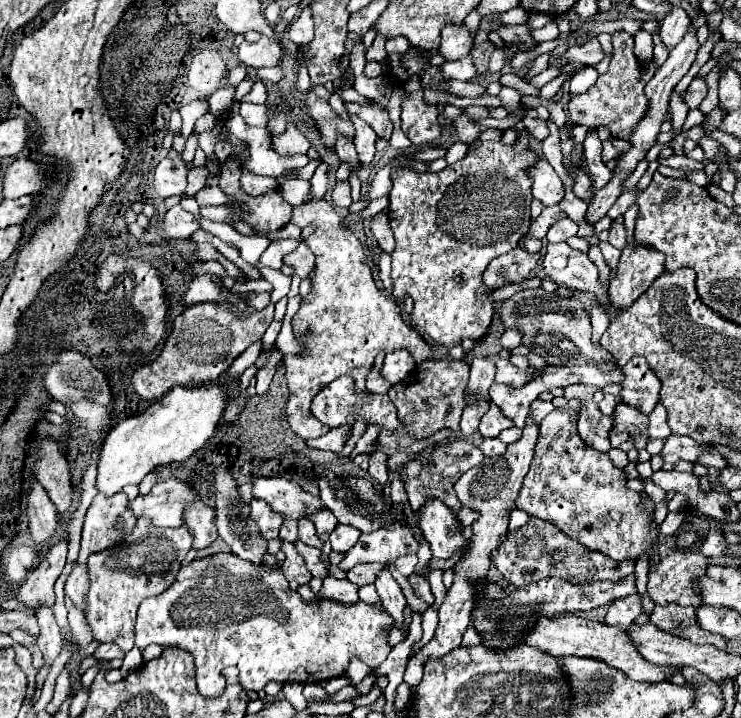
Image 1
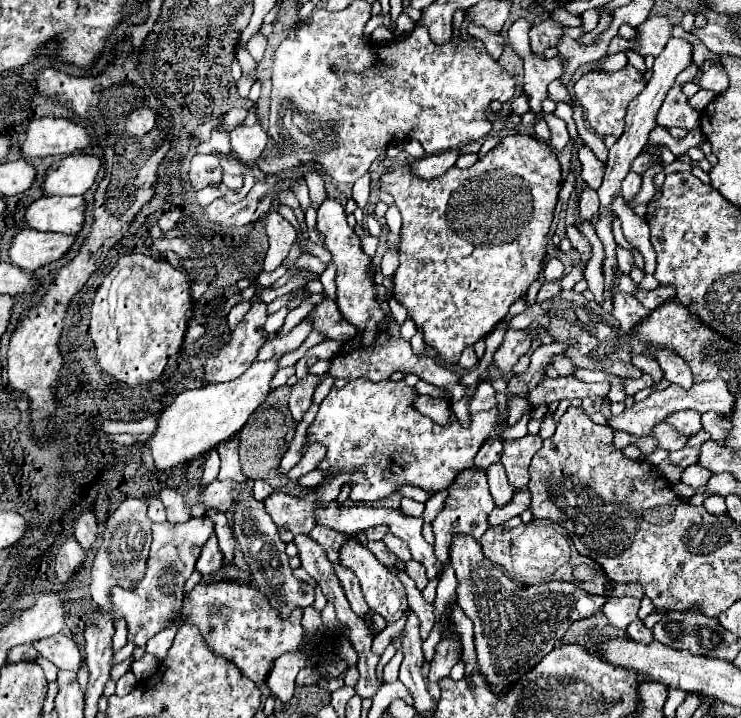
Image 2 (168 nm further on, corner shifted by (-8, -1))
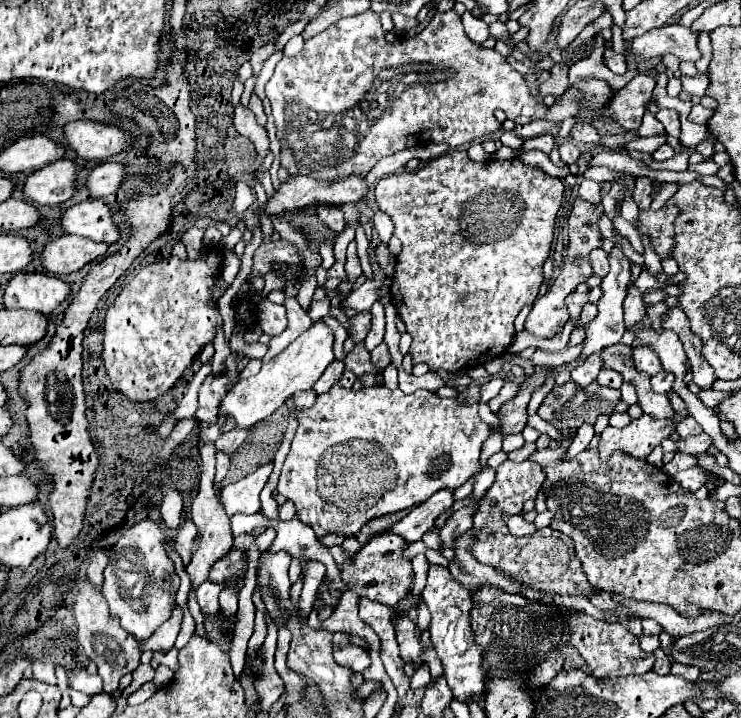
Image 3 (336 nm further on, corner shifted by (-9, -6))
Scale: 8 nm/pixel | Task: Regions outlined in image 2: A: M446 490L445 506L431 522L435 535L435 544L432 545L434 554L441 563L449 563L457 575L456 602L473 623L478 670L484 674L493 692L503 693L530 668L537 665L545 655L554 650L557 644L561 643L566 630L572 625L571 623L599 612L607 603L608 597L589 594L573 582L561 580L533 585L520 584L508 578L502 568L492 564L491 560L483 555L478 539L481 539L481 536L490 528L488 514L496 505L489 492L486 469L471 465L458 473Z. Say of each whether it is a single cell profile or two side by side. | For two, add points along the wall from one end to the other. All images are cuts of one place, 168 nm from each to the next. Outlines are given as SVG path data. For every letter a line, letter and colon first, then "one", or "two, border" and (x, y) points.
A: two, border (477, 539), (467, 532), (456, 532), (449, 541), (449, 562)

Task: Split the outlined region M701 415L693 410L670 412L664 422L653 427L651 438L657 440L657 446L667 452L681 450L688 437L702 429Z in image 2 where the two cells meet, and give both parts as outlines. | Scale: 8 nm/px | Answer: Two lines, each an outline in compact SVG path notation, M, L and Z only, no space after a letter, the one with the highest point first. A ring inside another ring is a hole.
M679 410L678 412L670 412L665 417L665 421L678 435L689 437L702 429L700 422L701 415L693 410Z
M660 422L653 427L651 438L657 440L657 446L667 452L681 450L685 447L688 437L678 435L674 428L670 427L666 422Z

